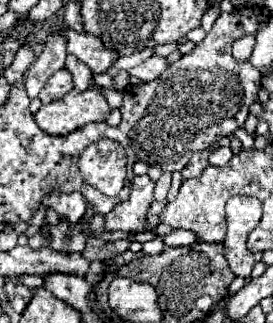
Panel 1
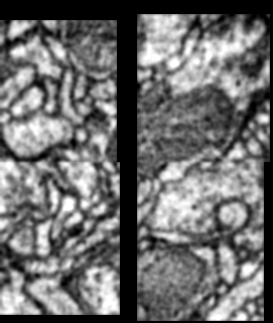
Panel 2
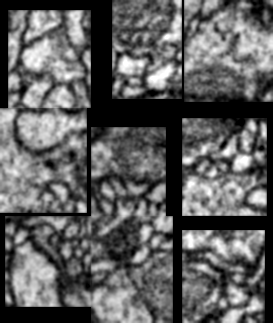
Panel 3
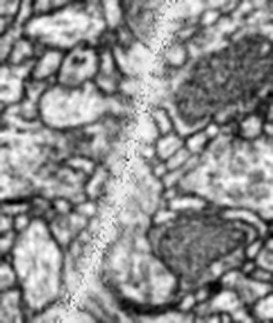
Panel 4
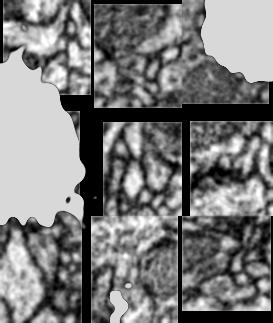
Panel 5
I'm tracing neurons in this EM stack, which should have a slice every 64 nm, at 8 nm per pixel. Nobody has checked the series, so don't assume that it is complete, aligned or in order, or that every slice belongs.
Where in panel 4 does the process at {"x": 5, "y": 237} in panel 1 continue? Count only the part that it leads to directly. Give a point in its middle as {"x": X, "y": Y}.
{"x": 1, "y": 224}

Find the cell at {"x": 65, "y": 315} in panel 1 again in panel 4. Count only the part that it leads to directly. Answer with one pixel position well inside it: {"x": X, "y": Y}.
{"x": 37, "y": 261}

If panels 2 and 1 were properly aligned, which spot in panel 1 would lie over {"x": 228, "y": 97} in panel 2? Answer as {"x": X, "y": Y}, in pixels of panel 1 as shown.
{"x": 244, "y": 76}

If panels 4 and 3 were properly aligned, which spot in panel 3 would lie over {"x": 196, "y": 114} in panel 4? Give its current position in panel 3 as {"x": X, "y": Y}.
{"x": 147, "y": 167}

